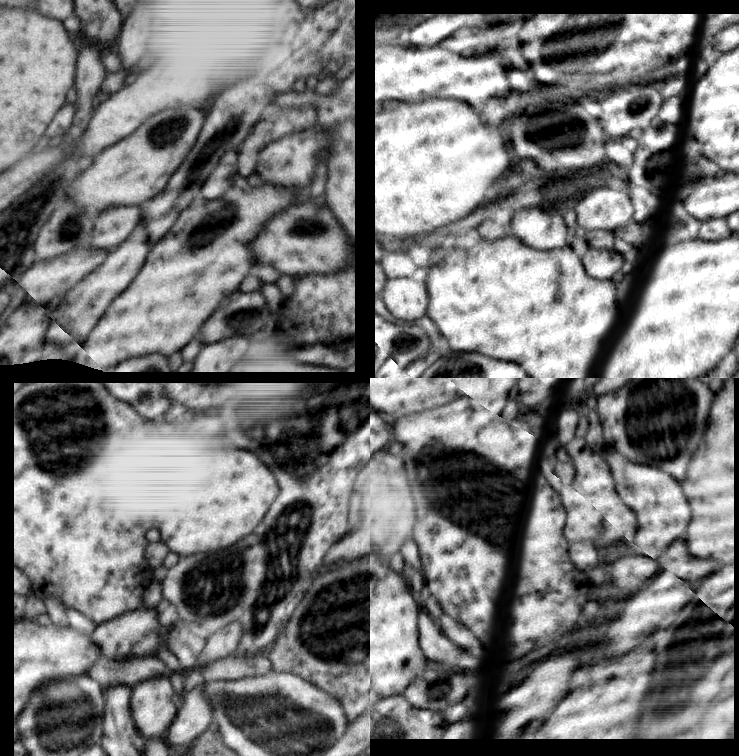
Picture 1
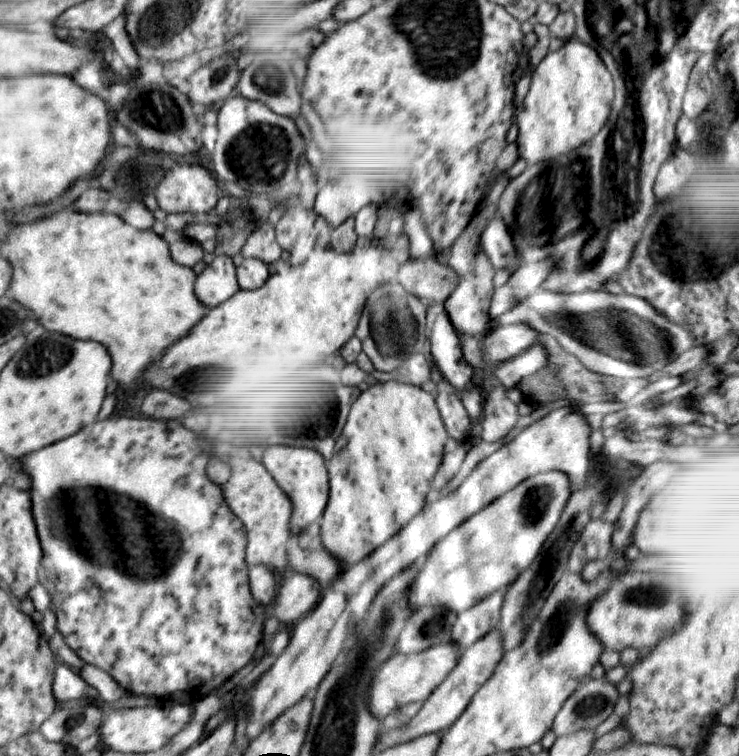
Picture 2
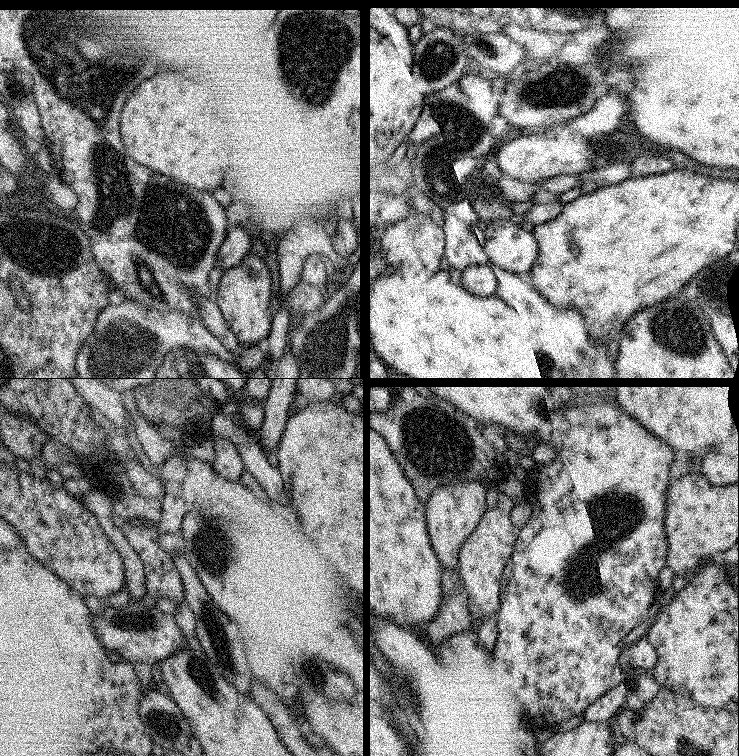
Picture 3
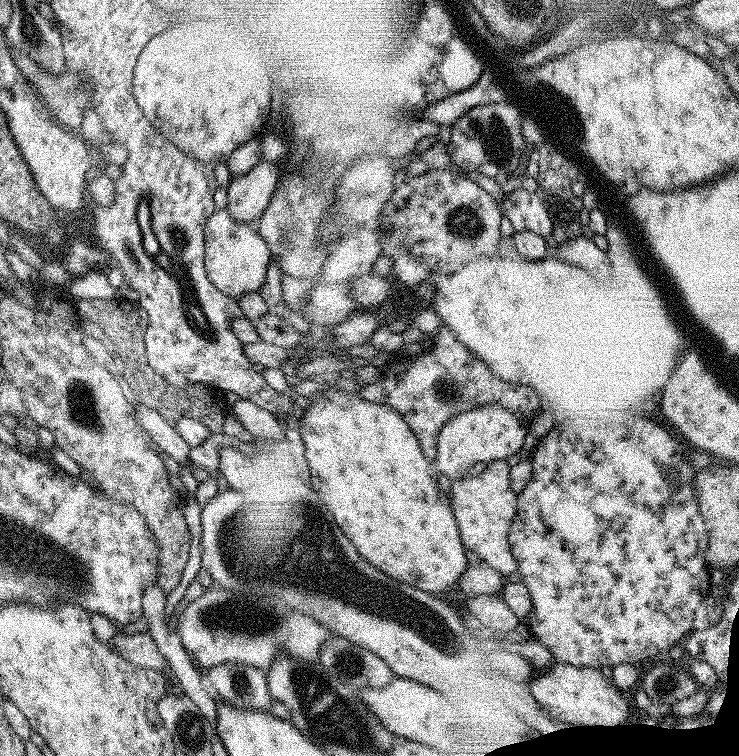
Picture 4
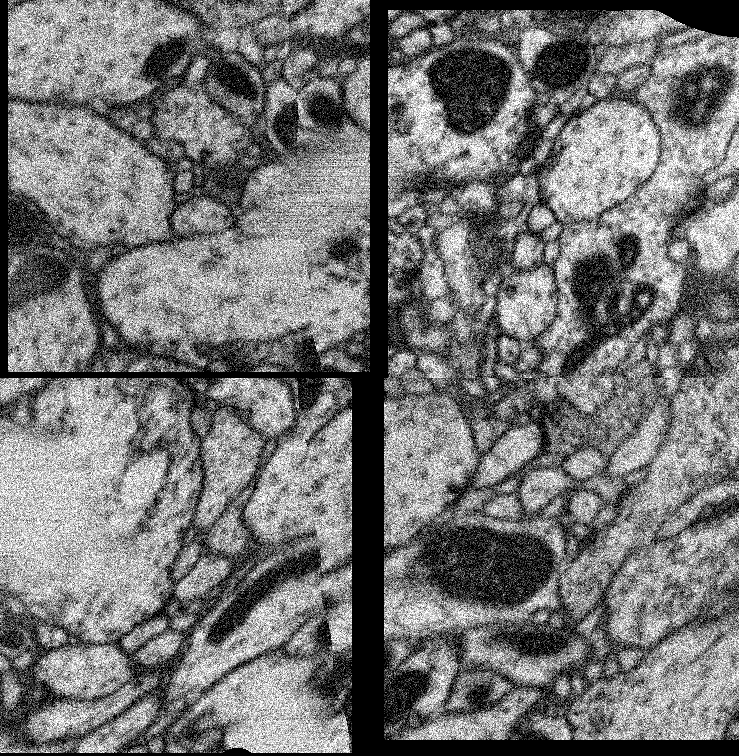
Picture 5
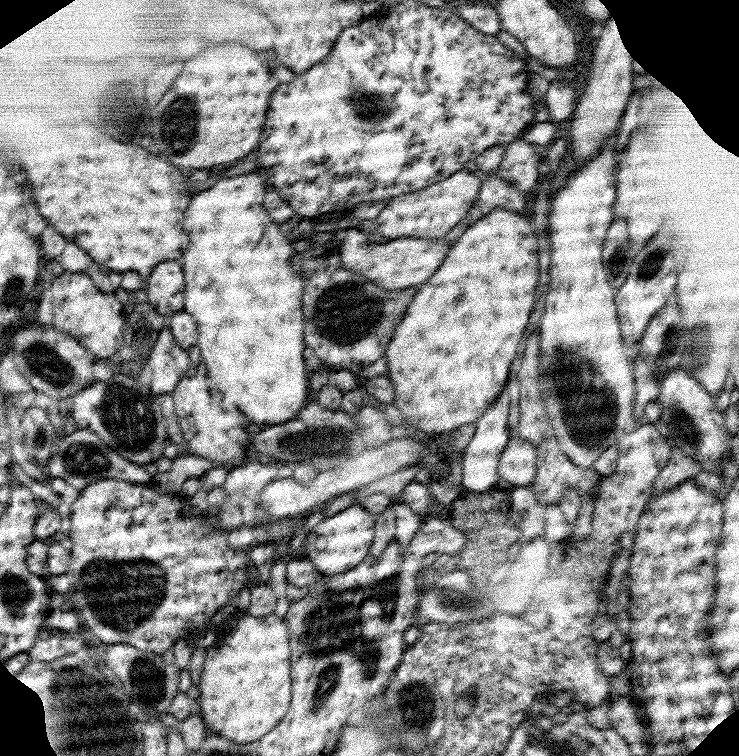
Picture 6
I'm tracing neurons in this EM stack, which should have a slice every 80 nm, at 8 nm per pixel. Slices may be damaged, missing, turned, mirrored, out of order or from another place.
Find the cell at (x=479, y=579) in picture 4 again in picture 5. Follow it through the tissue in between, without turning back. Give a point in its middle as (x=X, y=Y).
(x=224, y=534)

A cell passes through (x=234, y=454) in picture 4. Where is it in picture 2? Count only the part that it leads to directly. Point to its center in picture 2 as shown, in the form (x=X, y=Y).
(x=499, y=414)

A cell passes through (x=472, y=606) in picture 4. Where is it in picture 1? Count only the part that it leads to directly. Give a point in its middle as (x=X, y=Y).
(x=633, y=569)

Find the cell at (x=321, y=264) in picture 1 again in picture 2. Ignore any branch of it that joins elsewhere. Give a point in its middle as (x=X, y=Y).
(x=637, y=611)

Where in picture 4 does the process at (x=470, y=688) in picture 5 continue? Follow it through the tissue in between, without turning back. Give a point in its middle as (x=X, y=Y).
(x=243, y=686)

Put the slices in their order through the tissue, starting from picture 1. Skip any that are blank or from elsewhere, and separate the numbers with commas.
1, 2, 3, 6, 5, 4

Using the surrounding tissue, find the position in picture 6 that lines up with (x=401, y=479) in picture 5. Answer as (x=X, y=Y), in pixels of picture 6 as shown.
(x=479, y=329)

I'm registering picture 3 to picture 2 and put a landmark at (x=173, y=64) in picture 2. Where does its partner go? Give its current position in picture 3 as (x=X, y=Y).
(x=552, y=41)

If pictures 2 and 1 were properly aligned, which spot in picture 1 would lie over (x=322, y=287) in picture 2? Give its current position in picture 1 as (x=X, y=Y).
(x=683, y=278)

